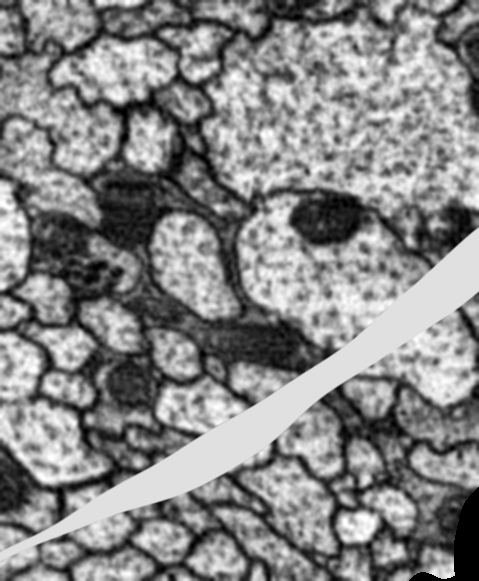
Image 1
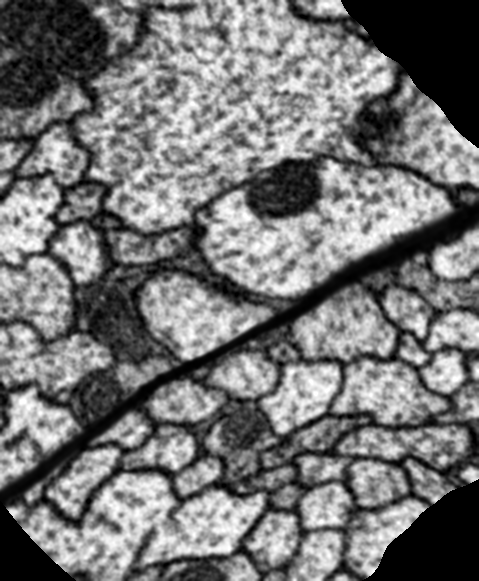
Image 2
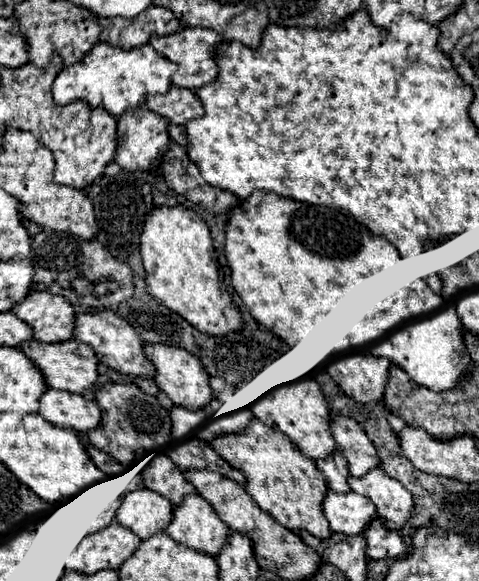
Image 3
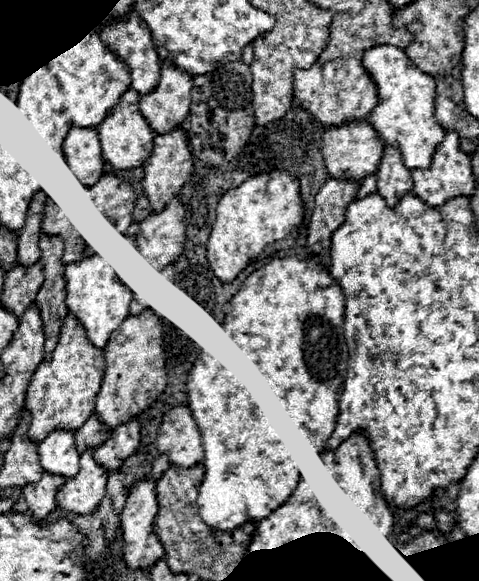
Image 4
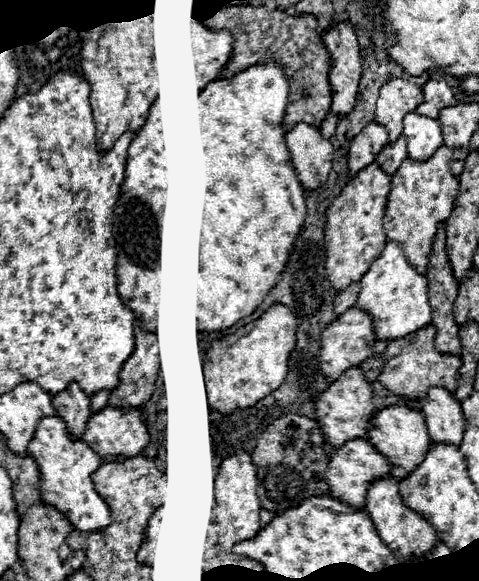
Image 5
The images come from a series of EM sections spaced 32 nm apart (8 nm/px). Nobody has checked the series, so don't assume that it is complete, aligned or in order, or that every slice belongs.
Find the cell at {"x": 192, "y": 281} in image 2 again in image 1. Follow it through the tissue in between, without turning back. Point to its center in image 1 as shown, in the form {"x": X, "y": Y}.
{"x": 188, "y": 265}

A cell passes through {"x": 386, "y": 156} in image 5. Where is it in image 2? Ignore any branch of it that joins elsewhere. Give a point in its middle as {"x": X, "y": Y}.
{"x": 411, "y": 348}

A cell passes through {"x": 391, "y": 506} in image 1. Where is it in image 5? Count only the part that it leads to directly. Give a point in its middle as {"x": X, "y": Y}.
{"x": 399, "y": 95}

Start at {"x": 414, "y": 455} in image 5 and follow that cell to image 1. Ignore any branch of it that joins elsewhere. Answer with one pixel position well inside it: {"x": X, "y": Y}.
{"x": 71, "y": 347}

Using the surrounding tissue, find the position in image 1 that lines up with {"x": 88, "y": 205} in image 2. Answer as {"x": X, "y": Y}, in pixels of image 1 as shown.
{"x": 185, "y": 109}

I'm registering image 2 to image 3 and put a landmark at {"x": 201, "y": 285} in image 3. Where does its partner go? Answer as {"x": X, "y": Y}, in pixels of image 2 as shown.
{"x": 216, "y": 319}

